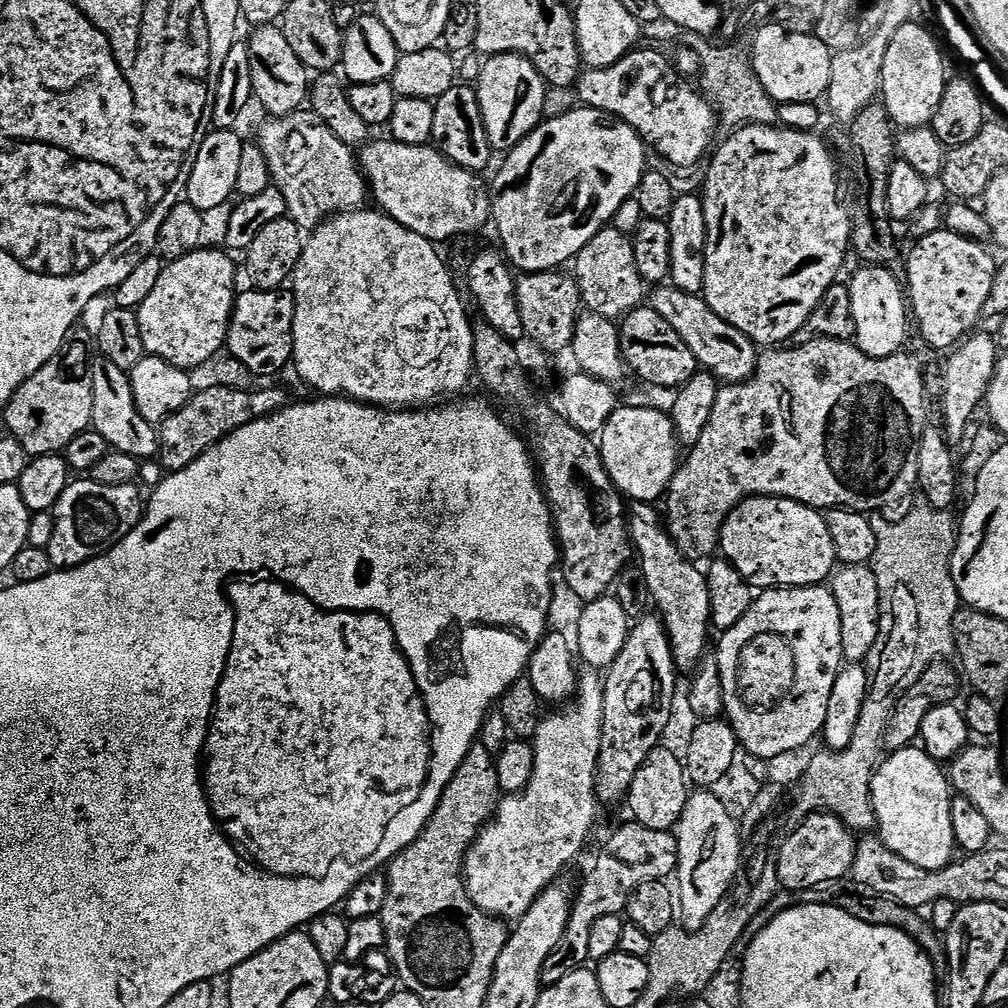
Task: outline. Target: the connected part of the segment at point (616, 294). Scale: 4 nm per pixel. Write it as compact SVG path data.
M616 226L606 227L598 234L594 234L594 238L590 238L590 242L586 242L583 250L576 255L574 267L576 267L574 279L580 287L580 299L587 311L609 318L623 318L645 303L646 285L642 274L638 274L638 262L634 256L632 236L629 233L619 232Z

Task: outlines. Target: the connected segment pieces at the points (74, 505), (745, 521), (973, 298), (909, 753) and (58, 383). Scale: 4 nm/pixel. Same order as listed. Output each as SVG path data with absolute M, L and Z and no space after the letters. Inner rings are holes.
M80 478L77 482L69 483L68 489L58 498L53 515L54 532L53 538L48 546L48 553L52 559L53 569L63 570L66 568L77 568L79 564L85 564L93 560L95 556L103 556L109 552L122 538L126 538L136 529L140 523L146 507L145 501L140 500L141 489L135 483L123 484L122 486L102 486L90 478Z
M781 496L743 500L722 526L719 551L756 590L820 586L838 564L827 519L817 509Z
M947 230L939 231L922 237L913 246L912 253L909 256L907 253L906 296L910 301L911 315L920 325L926 342L937 350L952 350L982 320L986 298L990 298L994 286L998 260L984 249L981 241Z
M909 746L885 755L873 774L872 804L876 816L876 828L884 845L894 854L898 854L906 862L914 862L914 866L922 866L922 870L942 870L953 863L952 852L957 851L954 838L954 822L950 822L950 806L954 789L949 777L941 765L923 747Z
M69 338L58 354L17 390L2 416L12 439L24 447L29 457L35 458L63 453L64 447L74 442L78 434L92 428L93 410L92 360L88 356L88 344Z

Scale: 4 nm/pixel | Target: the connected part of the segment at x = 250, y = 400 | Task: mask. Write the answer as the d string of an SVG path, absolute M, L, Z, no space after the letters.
M211 386L195 393L182 410L170 414L159 425L160 450L159 463L163 464L169 473L190 466L206 450L210 450L222 438L226 438L234 430L254 422L257 418L271 416L285 407L284 392L280 388L257 387L255 390L234 390Z

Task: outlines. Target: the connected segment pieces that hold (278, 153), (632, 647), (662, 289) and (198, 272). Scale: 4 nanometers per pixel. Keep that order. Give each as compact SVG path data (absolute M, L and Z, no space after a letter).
M311 110L291 112L288 116L265 119L260 128L258 143L266 162L270 166L270 174L275 187L282 190L286 198L288 216L302 230L314 230L325 220L341 213L350 212L361 207L360 204L369 195L368 181L360 171L360 161L353 149L342 143L327 125Z
M648 614L631 625L622 654L607 669L604 683L604 725L596 794L605 805L627 797L634 774L654 749L661 747L664 731L672 720L678 673L672 657L668 629L659 615Z
M671 284L655 285L649 293L648 306L677 330L695 355L697 363L717 379L727 383L740 383L752 376L760 357L758 346L728 320L714 314L714 310L711 310L701 295L678 290Z
M201 246L197 252L186 254L165 266L162 278L158 278L158 283L154 285L154 291L147 296L146 302L140 304L136 312L145 353L185 370L200 368L207 360L215 361L221 355L228 338L228 323L232 321L232 307L236 304L238 295L236 264L228 257L231 255L219 247L208 247Z

